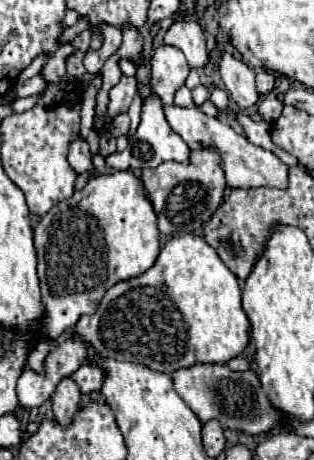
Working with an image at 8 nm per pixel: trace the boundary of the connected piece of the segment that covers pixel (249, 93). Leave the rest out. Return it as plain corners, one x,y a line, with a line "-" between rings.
225,52
221,56
219,74
223,78
225,88
229,90
231,100
235,100
241,110
251,108
259,100
259,94
255,90
255,72
231,52

